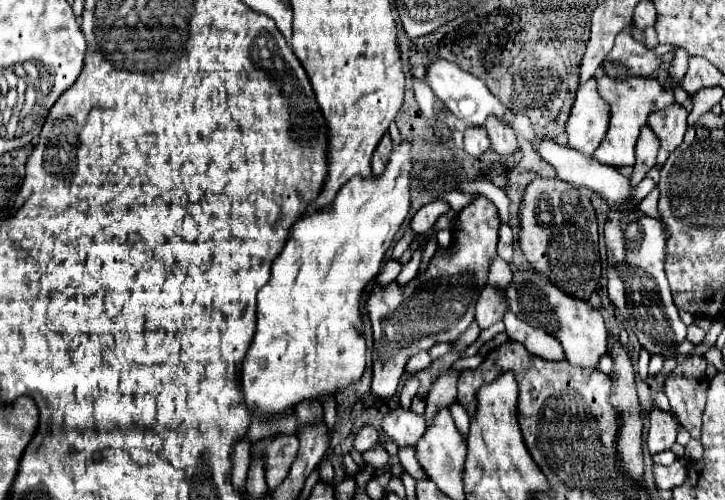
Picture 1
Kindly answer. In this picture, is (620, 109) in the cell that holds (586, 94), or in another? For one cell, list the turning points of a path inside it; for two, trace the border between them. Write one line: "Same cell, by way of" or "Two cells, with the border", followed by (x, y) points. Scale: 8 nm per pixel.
Two cells, with the border (592, 156), (605, 138), (606, 130), (609, 128), (610, 117), (610, 109), (597, 91), (596, 77)

